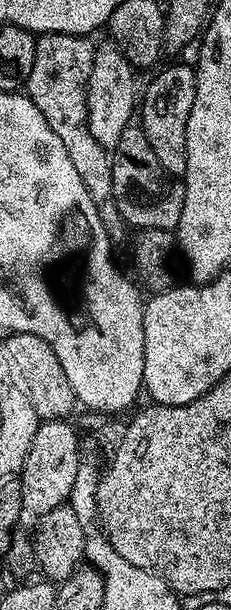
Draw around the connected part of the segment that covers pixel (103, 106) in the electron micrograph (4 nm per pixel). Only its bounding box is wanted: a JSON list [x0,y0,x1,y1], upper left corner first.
[88,42,138,149]

